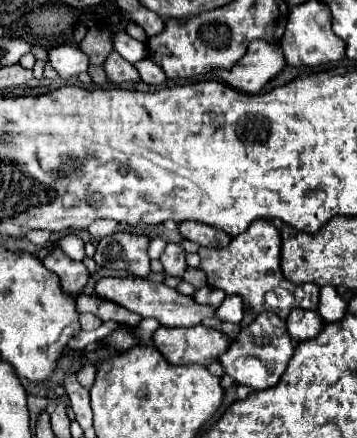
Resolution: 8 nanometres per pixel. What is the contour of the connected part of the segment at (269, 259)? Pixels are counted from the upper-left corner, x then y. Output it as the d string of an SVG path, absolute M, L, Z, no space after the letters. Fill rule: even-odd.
M257 219L257 221L253 221L253 225L249 225L249 229L245 233L233 237L227 247L221 247L221 249L199 247L197 253L201 257L199 269L207 275L207 283L215 289L225 291L227 295L239 295L243 299L245 309L249 309L253 315L269 311L263 297L267 291L271 291L275 287L283 287L283 289L291 291L297 297L297 303L301 309L311 309L311 311L317 309L317 303L319 303L317 285L293 285L283 277L281 265L279 265L281 237L279 237L277 227L271 221Z

